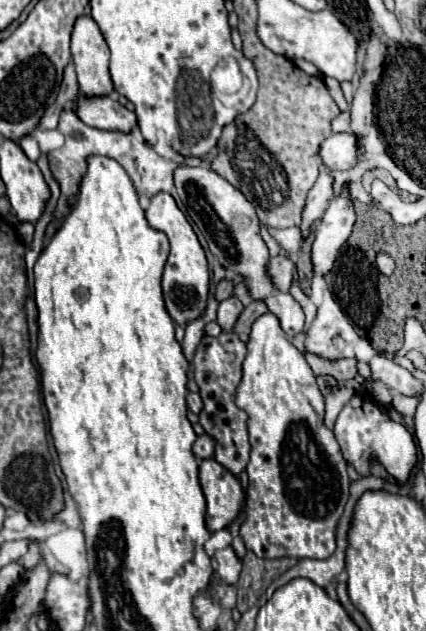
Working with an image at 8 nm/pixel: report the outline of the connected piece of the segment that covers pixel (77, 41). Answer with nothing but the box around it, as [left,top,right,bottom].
[71,16,113,98]

